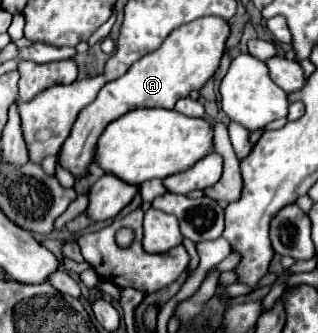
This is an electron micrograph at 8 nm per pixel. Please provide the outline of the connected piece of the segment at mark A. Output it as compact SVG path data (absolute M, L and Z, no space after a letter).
M202 17L188 25L174 29L172 35L168 35L168 39L162 43L160 49L136 61L126 71L124 77L106 83L100 89L98 99L78 113L74 127L70 131L70 137L64 141L60 149L60 155L58 155L60 167L70 171L74 179L86 177L88 167L96 159L96 143L108 123L140 107L174 109L178 99L186 97L192 89L200 89L218 69L228 35L230 35L230 27L220 17Z

